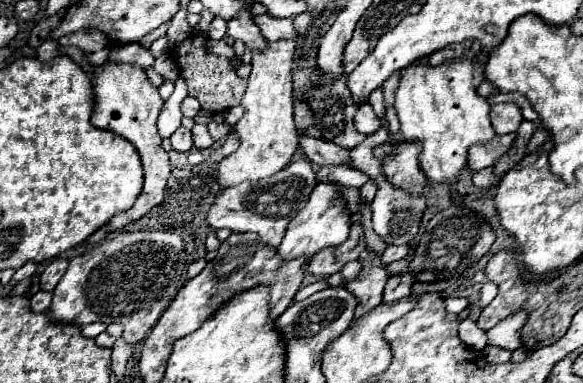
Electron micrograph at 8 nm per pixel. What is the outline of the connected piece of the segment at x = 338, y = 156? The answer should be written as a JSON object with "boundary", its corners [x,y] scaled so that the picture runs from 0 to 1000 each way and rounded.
{"boundary":[[[528,352],[515,358],[515,379],[518,379],[521,405],[535,426],[545,426],[545,431],[597,431],[597,436],[604,436],[604,426],[600,426],[600,389],[576,384],[566,368],[535,363]]]}

